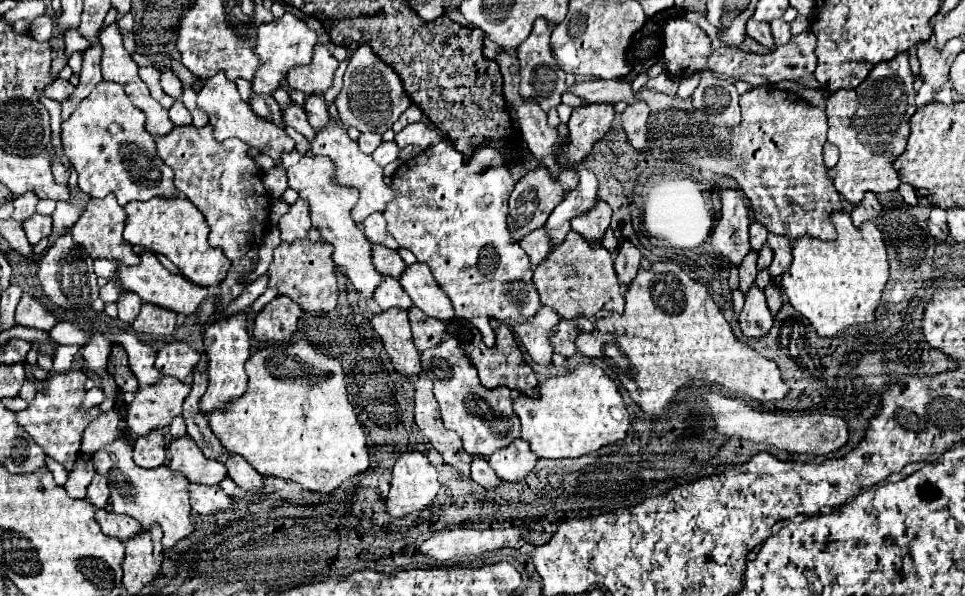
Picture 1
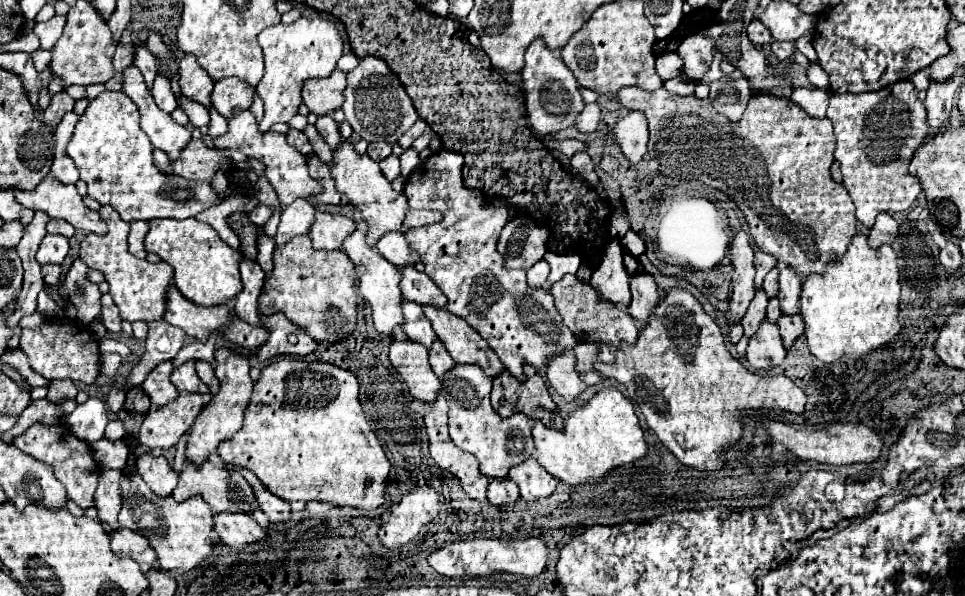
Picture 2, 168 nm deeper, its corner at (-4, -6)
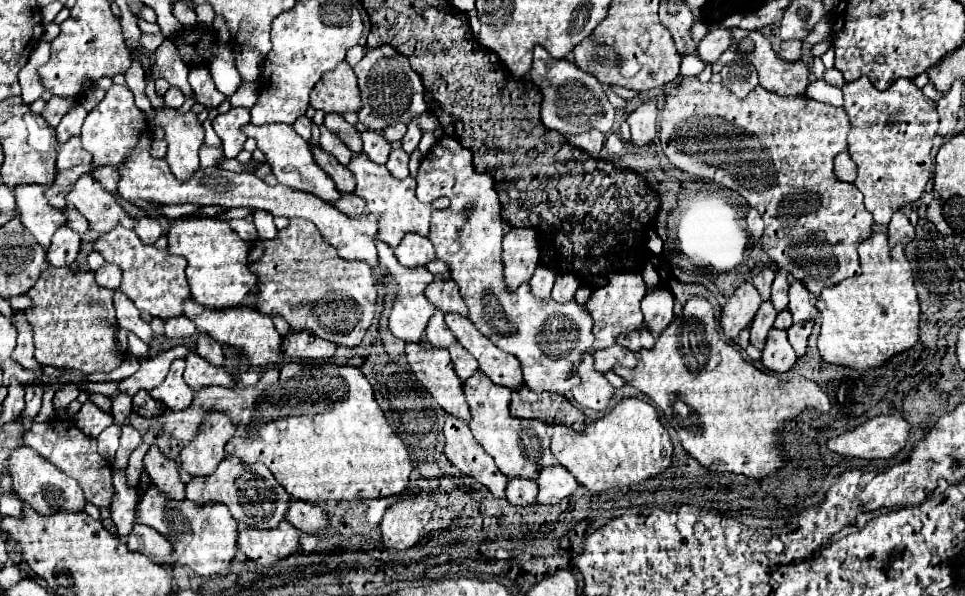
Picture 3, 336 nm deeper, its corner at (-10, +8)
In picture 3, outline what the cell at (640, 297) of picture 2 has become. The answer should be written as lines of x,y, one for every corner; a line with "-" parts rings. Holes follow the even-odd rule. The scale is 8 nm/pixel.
658,285
646,291
646,297
642,299
642,313
644,313
646,327
654,335
658,335
672,321
674,317
672,301
674,297
666,285

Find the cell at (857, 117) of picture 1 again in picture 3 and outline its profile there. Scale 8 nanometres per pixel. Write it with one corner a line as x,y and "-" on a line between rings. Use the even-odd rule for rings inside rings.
866,75
842,87
844,111
850,117
848,153
858,165
854,185
864,195
866,209
878,225
888,225
894,211
922,197
934,171
930,157
932,137
938,129
936,103
928,99
912,79
898,79
884,91
878,91

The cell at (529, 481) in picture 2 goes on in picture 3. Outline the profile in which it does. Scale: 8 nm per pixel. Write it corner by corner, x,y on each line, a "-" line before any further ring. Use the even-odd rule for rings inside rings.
550,465
550,469
542,469
534,481
538,485
540,503
558,503
564,497
570,497
578,487
578,481
562,465

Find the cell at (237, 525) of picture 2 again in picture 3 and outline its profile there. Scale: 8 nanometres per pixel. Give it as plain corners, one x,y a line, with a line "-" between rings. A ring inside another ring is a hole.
280,521
280,525
274,529
254,529
250,525
240,525
238,547
248,559
270,567
278,559
300,549
298,529
294,529
294,525
288,521

